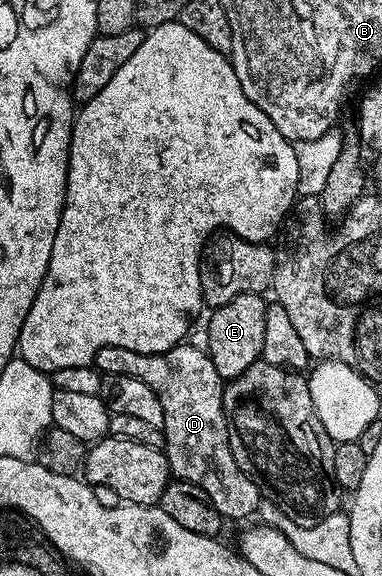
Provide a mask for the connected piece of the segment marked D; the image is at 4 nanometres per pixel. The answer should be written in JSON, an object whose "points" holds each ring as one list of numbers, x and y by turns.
{"points":[[183,341,177,347,168,349,164,353,156,353,155,355,145,355,144,353,136,353,132,349,120,349,119,347,105,347,96,353,93,366,97,368,103,376,108,375,131,375,140,381,144,381,144,385,148,385,148,389,152,389,152,393,156,393,156,397,160,397,160,405,164,409,164,421,161,425,161,430,164,432,164,450,166,453,166,460,170,466,170,474,175,480,183,483,191,483,200,489,204,489,204,493,212,501,212,505,222,515,223,520,230,521,230,519,246,519,249,515,253,516,257,512,260,502,260,492,256,484,248,477,248,473,244,473,240,469,240,465,236,465,236,457,232,457,232,449,230,448,230,426,226,424,227,415,224,413,224,405,222,404,224,398,224,381,220,377,220,373,216,373,216,365,212,365,209,354,201,346,189,347,189,342]]}

